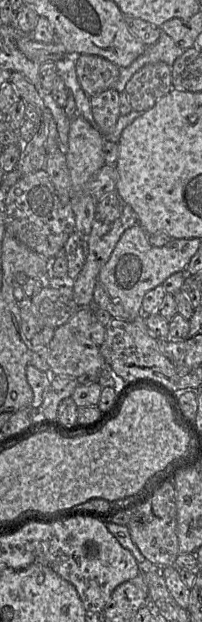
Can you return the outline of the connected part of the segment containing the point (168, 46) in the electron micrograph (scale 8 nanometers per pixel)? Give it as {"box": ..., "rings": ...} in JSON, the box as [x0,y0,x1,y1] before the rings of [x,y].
{"box":[113,31,185,93],"rings":[[[161,31],[158,41],[146,46],[144,52],[132,62],[128,67],[119,67],[120,75],[113,88],[119,93],[125,91],[127,82],[144,65],[156,62],[165,62],[173,66],[175,60],[180,57],[185,50],[175,44],[171,37]]]}

